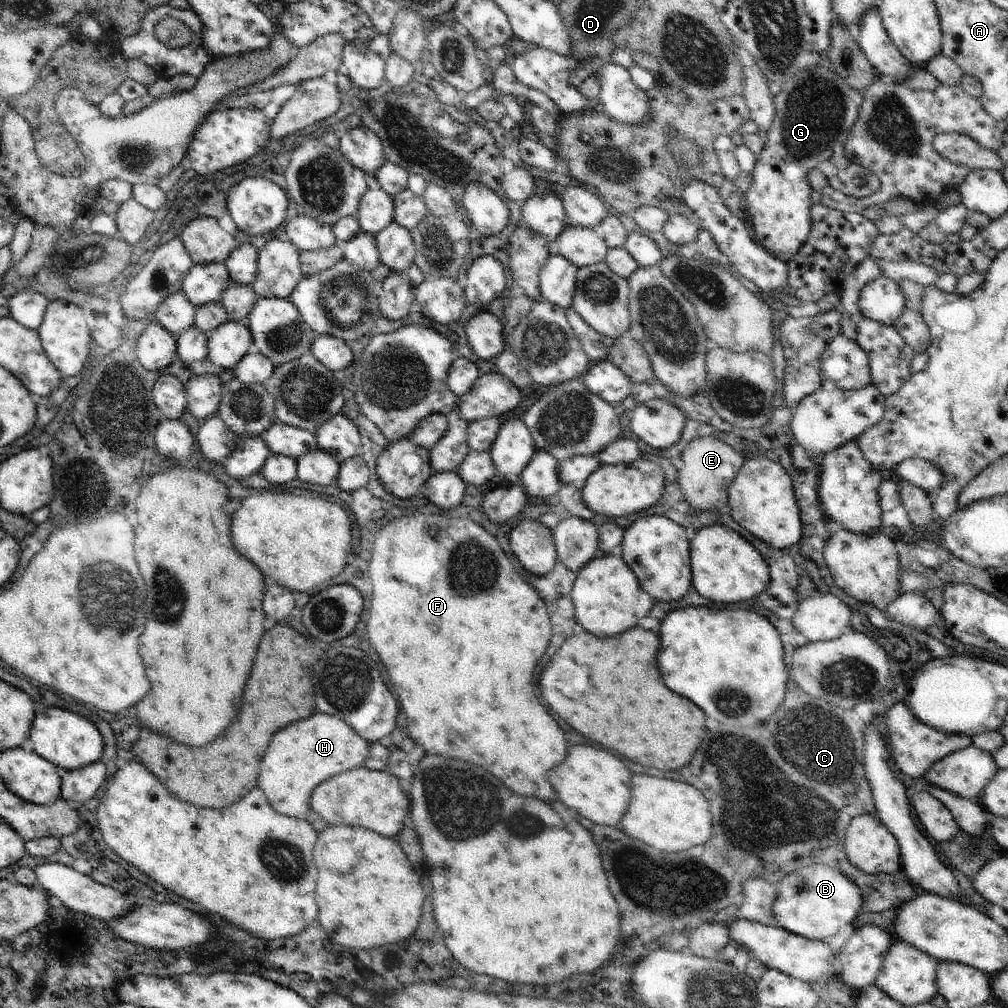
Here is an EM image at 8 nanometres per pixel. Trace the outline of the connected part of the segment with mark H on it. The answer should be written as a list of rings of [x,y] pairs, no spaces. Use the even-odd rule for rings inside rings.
[[[317,711],[274,734],[260,763],[258,787],[276,812],[305,819],[314,788],[334,775],[362,767],[370,745],[342,718]]]

